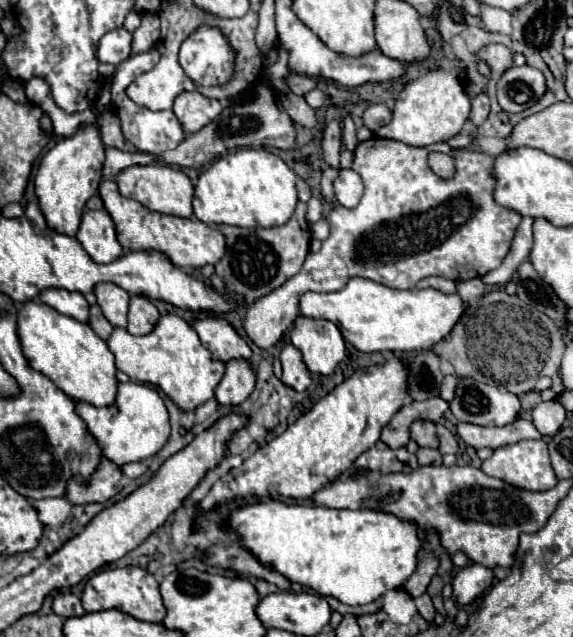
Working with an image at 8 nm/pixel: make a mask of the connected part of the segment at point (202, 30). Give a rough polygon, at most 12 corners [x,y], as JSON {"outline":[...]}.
{"outline":[[219,27],[181,43],[179,65],[195,85],[225,85],[235,51]]}

